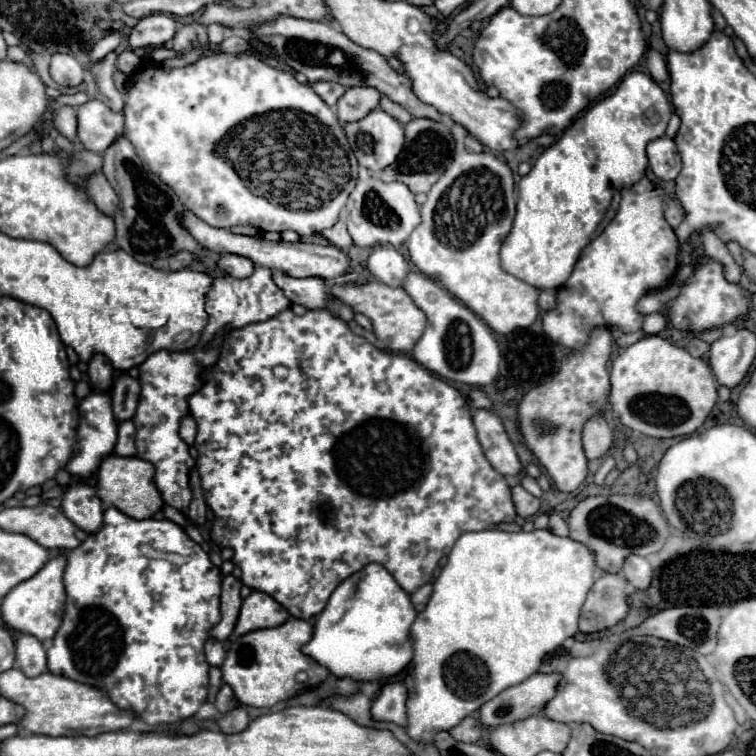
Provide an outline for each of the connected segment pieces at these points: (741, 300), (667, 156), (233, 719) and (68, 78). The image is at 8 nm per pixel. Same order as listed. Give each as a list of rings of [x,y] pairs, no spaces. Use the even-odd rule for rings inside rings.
[[[703,257],[703,259],[699,259],[697,269],[687,279],[687,283],[681,285],[681,295],[669,303],[667,317],[675,329],[691,329],[691,331],[701,333],[705,329],[723,327],[723,325],[739,321],[749,309],[751,309],[749,291],[741,285],[729,283],[723,275],[721,263],[717,263],[709,257]]]
[[[659,137],[647,145],[649,167],[661,181],[673,181],[681,171],[681,157],[675,141],[669,137]]]
[[[237,707],[237,709],[229,711],[225,717],[221,717],[217,721],[219,729],[223,733],[227,733],[227,735],[235,733],[235,731],[243,731],[243,727],[247,727],[247,723],[249,723],[249,717],[247,717],[247,713],[245,713],[243,707]]]
[[[55,53],[51,59],[51,77],[65,87],[77,87],[83,83],[85,69],[83,65],[73,57],[73,55],[63,55]]]

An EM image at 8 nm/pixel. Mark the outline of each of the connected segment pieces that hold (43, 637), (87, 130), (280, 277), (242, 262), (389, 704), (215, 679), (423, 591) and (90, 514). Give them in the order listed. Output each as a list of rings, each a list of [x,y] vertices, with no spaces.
[[[53,557],[53,559],[47,561],[47,565],[37,575],[33,575],[31,579],[15,585],[3,597],[3,603],[1,603],[3,623],[13,631],[33,635],[43,643],[53,639],[53,635],[59,629],[59,623],[63,619],[63,607],[65,607],[63,571],[65,571],[65,557]]]
[[[91,99],[79,107],[79,143],[95,153],[103,153],[119,135],[123,135],[123,115],[111,111],[103,101]]]
[[[273,271],[273,281],[291,303],[303,305],[307,309],[323,309],[323,303],[327,303],[329,291],[323,279],[295,279],[283,275],[281,271]]]
[[[221,255],[217,265],[225,275],[231,275],[237,279],[249,277],[255,271],[255,265],[251,263],[251,259],[241,257],[241,255]]]
[[[391,681],[381,687],[373,701],[371,713],[375,719],[393,721],[397,725],[407,725],[407,689],[399,681]]]
[[[211,667],[211,671],[209,671],[209,701],[211,703],[215,701],[215,695],[217,695],[217,691],[219,691],[221,685],[223,685],[223,681],[221,681],[221,669],[219,667]]]
[[[427,583],[427,585],[423,585],[423,587],[419,587],[413,595],[411,595],[411,601],[413,601],[413,605],[415,605],[415,609],[417,611],[423,611],[423,607],[427,605],[427,599],[429,599],[429,595],[431,595],[431,583]]]
[[[77,481],[65,489],[61,509],[85,533],[97,531],[99,523],[103,521],[101,499],[97,497],[95,487],[83,481]]]

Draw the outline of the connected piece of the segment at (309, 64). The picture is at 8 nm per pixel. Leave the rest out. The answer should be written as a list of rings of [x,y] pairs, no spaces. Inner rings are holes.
[[[281,15],[273,21],[273,25],[257,27],[253,35],[259,37],[263,43],[271,45],[281,57],[281,61],[293,71],[305,75],[309,83],[331,79],[331,81],[343,83],[343,87],[347,89],[349,87],[375,87],[381,95],[403,105],[413,117],[427,117],[433,121],[443,121],[443,115],[435,107],[421,103],[415,97],[409,77],[391,69],[391,65],[381,53],[353,43],[351,39],[347,39],[347,35],[343,35],[339,27],[327,21],[305,21],[305,19]]]

